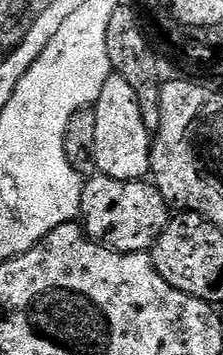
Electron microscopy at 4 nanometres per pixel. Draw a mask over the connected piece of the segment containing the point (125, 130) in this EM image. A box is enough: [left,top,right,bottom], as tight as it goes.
[94,74,154,183]

